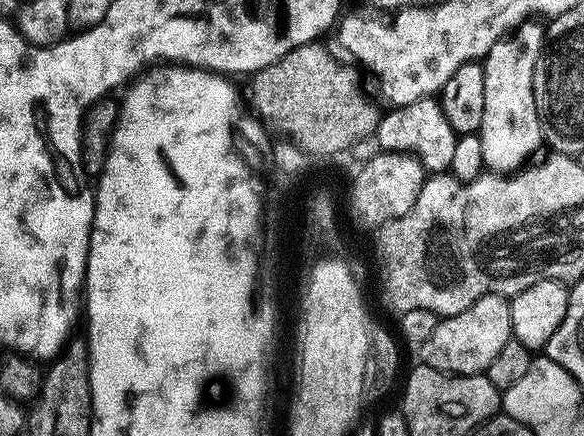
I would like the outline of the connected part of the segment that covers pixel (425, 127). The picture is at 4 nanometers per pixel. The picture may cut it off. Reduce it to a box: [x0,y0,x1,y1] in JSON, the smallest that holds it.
[374,97,456,172]

